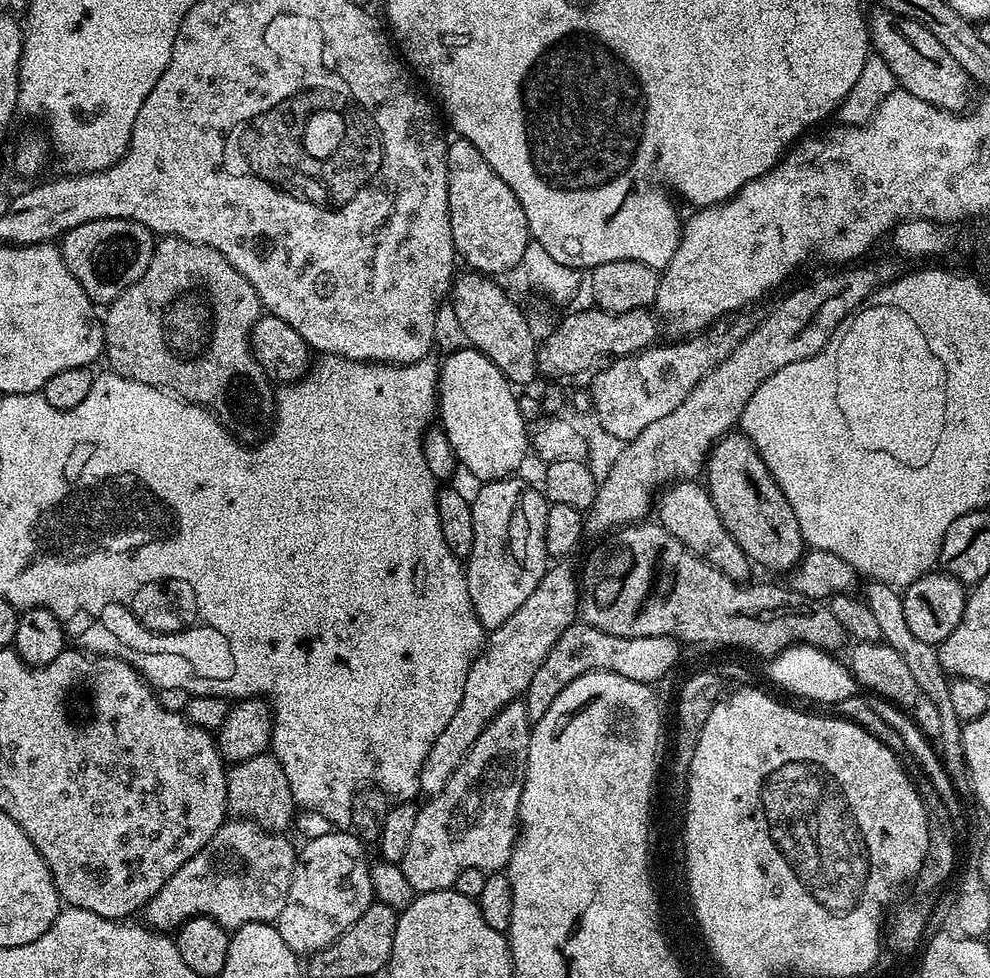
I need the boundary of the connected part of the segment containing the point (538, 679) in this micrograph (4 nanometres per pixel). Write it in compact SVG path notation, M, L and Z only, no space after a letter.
M577 622L550 646L550 654L542 658L542 666L538 666L534 678L530 678L528 691L524 693L522 702L526 706L529 720L535 722L550 710L554 698L574 682L574 678L582 678L587 672L620 672L622 678L630 678L634 682L642 682L653 686L676 664L680 656L681 645L670 636L647 636L646 638L618 638L614 634L606 634L594 626Z

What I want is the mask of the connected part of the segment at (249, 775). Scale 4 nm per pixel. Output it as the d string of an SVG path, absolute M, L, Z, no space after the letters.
M271 754L255 756L241 764L233 764L227 769L226 798L228 811L233 817L253 820L268 832L283 833L284 827L293 823L298 809L290 794L290 782L286 782L286 770Z

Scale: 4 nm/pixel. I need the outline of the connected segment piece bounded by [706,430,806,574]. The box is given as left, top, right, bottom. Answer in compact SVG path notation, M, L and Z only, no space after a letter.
M733 430L716 441L708 457L707 476L706 487L714 502L714 510L718 510L718 518L722 518L722 526L726 526L730 538L738 542L738 546L747 554L749 561L756 566L761 564L772 572L791 573L806 551L802 530L798 526L798 518L794 518L794 510L790 510L790 502L786 502L786 494L782 494L778 482L774 482L766 462L762 462L750 438L739 430Z

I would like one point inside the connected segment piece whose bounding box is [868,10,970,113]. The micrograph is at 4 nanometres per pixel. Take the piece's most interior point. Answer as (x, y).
(921, 66)

